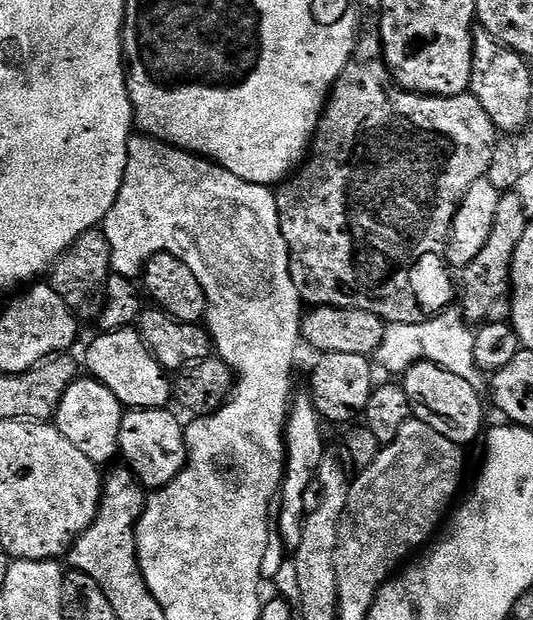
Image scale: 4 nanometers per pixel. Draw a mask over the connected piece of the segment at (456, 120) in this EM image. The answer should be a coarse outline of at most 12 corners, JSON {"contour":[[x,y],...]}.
{"contour":[[356,37],[276,193],[306,305],[416,319],[499,133]]}

